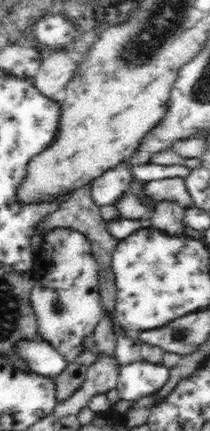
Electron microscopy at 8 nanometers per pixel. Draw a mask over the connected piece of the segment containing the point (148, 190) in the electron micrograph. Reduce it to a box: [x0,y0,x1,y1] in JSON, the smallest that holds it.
[141,177,194,212]

